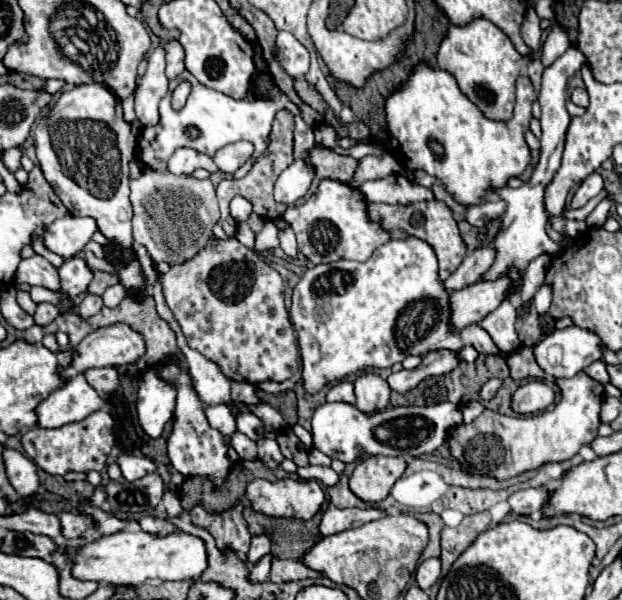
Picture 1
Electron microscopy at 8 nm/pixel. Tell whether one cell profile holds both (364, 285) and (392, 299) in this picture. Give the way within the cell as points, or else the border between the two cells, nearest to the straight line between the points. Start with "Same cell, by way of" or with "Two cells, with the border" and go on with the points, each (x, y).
Same cell, by way of (392, 297)

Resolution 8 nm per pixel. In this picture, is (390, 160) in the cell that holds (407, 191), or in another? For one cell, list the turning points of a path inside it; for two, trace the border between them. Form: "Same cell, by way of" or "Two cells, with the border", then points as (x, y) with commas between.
Two cells, with the border (360, 188), (360, 185), (364, 181), (387, 177), (392, 173), (400, 173)

